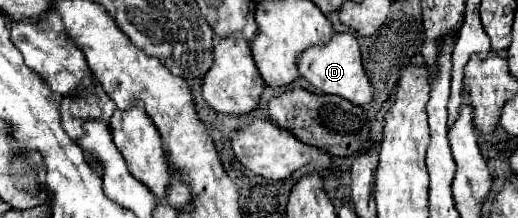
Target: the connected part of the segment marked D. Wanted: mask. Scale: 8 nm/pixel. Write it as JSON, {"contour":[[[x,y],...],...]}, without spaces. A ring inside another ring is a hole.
{"contour":[[[335,33],[325,47],[309,47],[299,59],[299,73],[325,95],[339,95],[355,105],[367,105],[373,99],[373,85],[363,71],[359,43],[351,33]]]}

